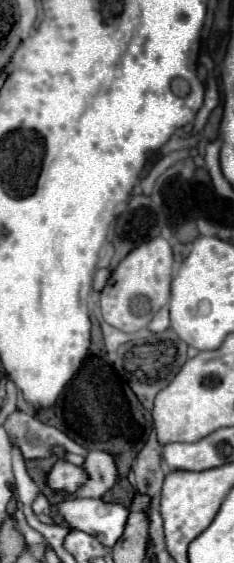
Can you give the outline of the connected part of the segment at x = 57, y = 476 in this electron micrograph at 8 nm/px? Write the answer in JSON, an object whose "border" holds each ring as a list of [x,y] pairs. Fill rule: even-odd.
{"border":[[[55,462],[49,472],[49,486],[53,492],[75,492],[81,484],[85,484],[85,480],[87,476],[83,468],[69,462]]]}

